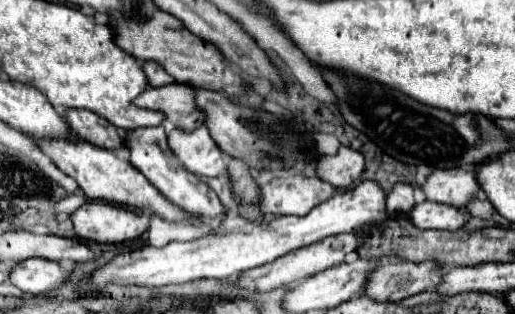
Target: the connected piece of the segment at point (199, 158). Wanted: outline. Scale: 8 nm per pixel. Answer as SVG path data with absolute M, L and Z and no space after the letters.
M200 125L194 131L174 129L168 135L168 145L190 173L198 177L228 175L230 157L216 147L216 141L210 137L206 125Z

